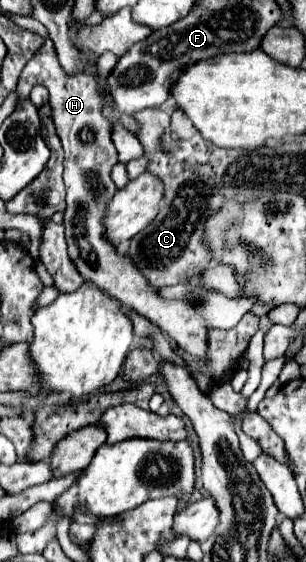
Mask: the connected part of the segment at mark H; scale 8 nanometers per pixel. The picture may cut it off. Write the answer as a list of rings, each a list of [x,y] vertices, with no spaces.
[[[49,39],[35,53],[35,57],[25,65],[19,85],[17,85],[17,103],[29,99],[33,85],[43,85],[49,91],[49,105],[53,111],[53,121],[57,135],[65,149],[65,187],[67,187],[67,209],[65,209],[65,237],[69,245],[69,255],[75,261],[79,273],[93,281],[107,295],[129,305],[139,315],[147,317],[151,323],[157,323],[159,329],[169,335],[171,341],[177,341],[189,355],[203,357],[207,351],[207,327],[231,329],[241,317],[251,311],[255,297],[247,295],[241,299],[227,299],[223,293],[207,293],[203,303],[193,305],[191,299],[169,301],[155,293],[157,289],[149,285],[143,273],[137,269],[131,257],[119,255],[111,243],[103,239],[103,215],[107,203],[113,199],[117,187],[111,181],[111,169],[117,163],[117,149],[111,141],[111,123],[103,117],[103,105],[113,103],[111,97],[99,95],[99,85],[95,73],[69,75],[59,65],[55,47]]]

